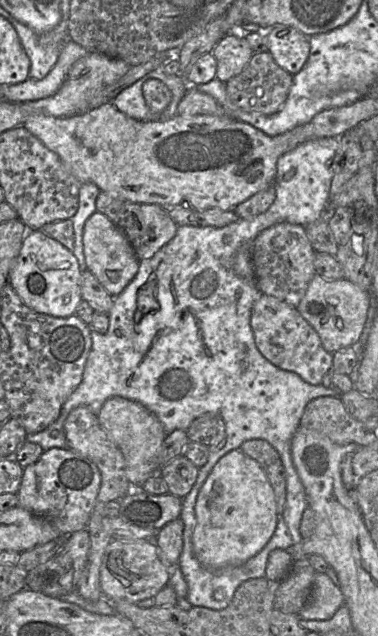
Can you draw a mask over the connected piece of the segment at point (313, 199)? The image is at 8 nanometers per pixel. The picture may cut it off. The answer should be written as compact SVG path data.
M337 137L313 139L297 146L292 151L280 156L277 161L276 175L273 182L273 186L275 187L275 190L276 190L276 196L272 205L264 213L257 215L254 218L238 218L236 221L232 222L231 224L224 227L220 227L220 228L212 227L212 226L191 226L191 225L178 226L176 234L170 242L164 245L151 258L146 260L140 260L140 266L134 279L126 286L126 288L118 296L114 297L113 306L110 309L109 313L107 314L109 318L108 331L105 334L100 334L94 330L91 330L92 345L84 366L82 381L62 405L59 417L53 423L51 423L46 429L37 433L26 434L26 441L33 442L40 445L43 451L46 451L50 448L68 448L65 432L64 432L64 422L68 414L70 413L70 411L78 406L86 406L93 413L98 415L103 403L108 398L113 396L120 396L130 400L134 400L142 404L143 406L145 406L158 418L158 420L161 422L161 424L163 425L167 433L172 432L176 429L181 429L186 431L190 423L200 415L202 414L213 415L217 424L216 435L212 439L210 445L208 446L208 458L206 463L203 466L199 467L195 483L193 484L190 492L182 499L182 510L179 516L184 526L183 545L182 545L182 551L179 557L179 567L188 586L188 593L187 593L186 599L194 607L205 607L213 610L225 609L230 604L236 589L243 582L250 579L254 579L254 578L248 578L248 574L252 572L251 572L251 569L246 569L244 568L244 566L224 567L225 568L224 571L222 571L222 568L205 567L196 558L193 550L193 543L192 543L192 536L196 526L195 503L196 503L196 498L197 498L197 494L199 492L200 487L204 483L205 479L207 478L208 474L210 473L215 463L229 451L234 449L239 449L243 442L250 439L263 439L269 442L277 450L286 473L286 502L284 505L284 511L283 511L282 517L289 529L289 532L293 540L293 544L298 544L303 540L303 538L300 535L300 522L301 522L301 518L304 510L308 507L308 499L306 496L304 486L293 464L292 455L291 455L291 441L297 429L300 427L300 419L302 417L303 410L305 406L308 404L308 402L321 396L337 396L341 398L342 394L340 392L336 392L333 388L324 387L322 384L311 385L305 382L296 373L283 370L275 366L274 364L269 362L259 352L258 348L256 347L254 334L251 328L250 317L251 317L251 310L252 310L253 304L263 293L257 287L256 282L247 282L243 278L239 277L234 272L232 265L233 265L233 258L237 250L242 245L246 245L246 244L251 244L251 248L252 248L252 242L261 231L281 222L288 222L291 224L306 226L320 219L323 216L323 214L329 208L330 186L331 186L331 181L333 177L333 162L334 162L334 158L336 156L338 147L339 147L339 138Z

